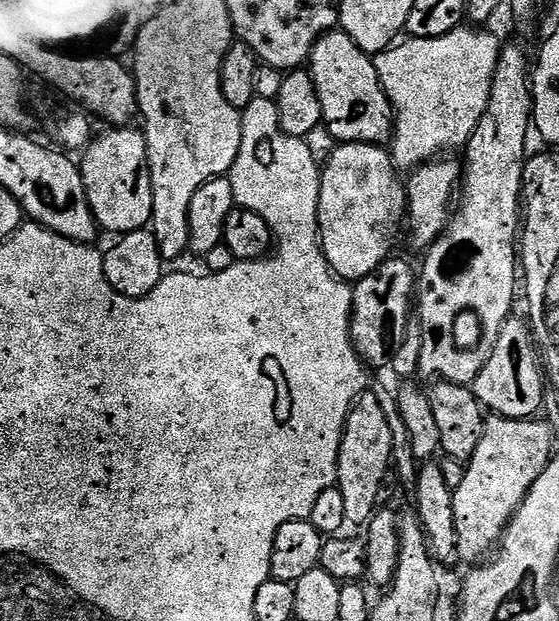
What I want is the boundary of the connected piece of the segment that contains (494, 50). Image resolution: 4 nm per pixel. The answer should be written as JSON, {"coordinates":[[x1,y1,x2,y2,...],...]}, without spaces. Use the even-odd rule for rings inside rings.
{"coordinates":[[460,26,444,37,407,38,406,43,399,42,373,56,378,83,394,107,392,158,399,172,413,173,426,163,433,163,447,153,454,153,450,151,456,150,457,147,458,150,465,148,488,109,488,101,504,43,492,32,486,31,490,29,475,29,469,26]]}

